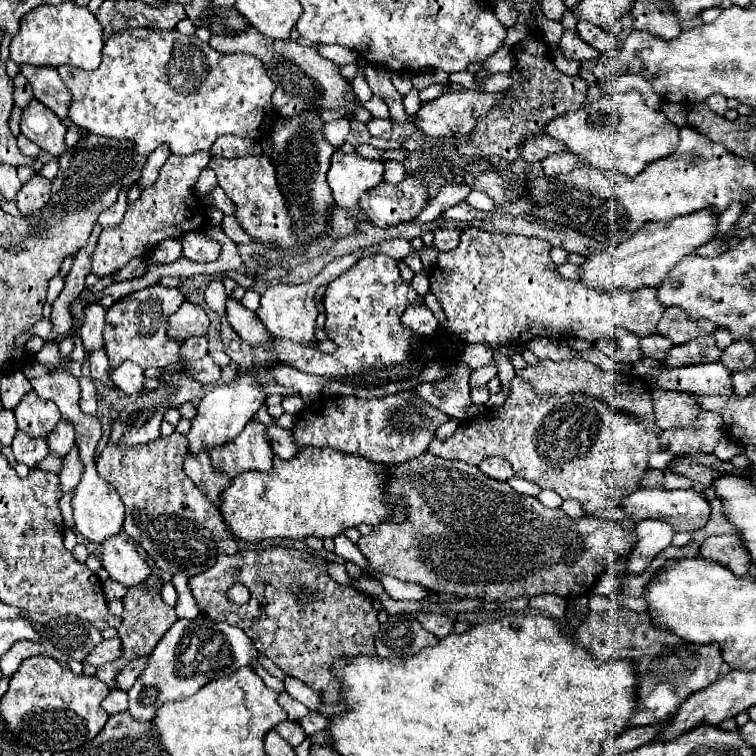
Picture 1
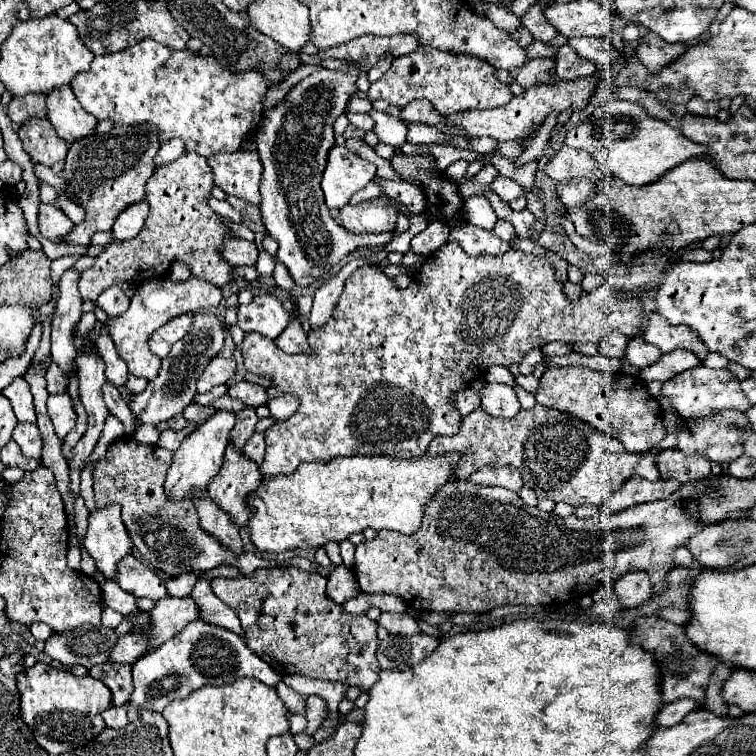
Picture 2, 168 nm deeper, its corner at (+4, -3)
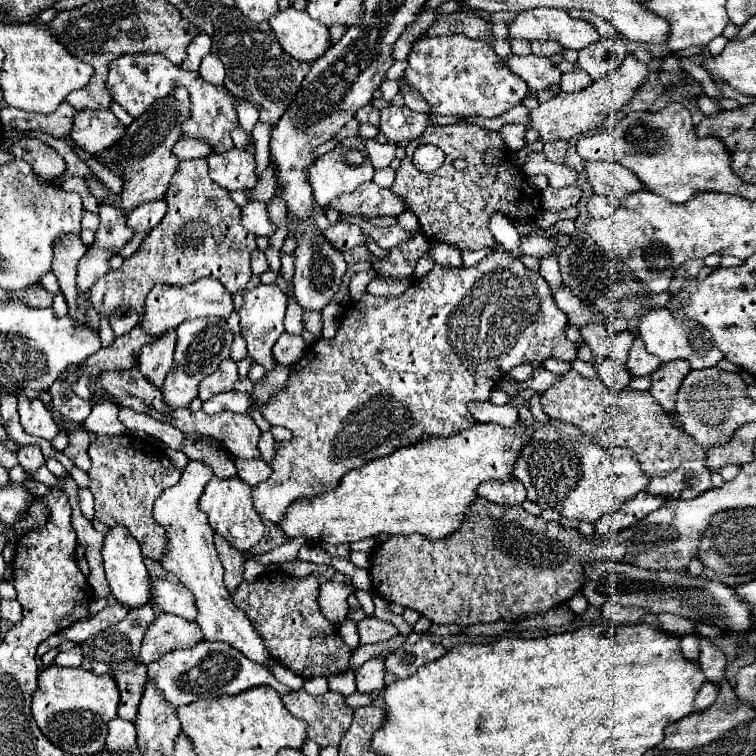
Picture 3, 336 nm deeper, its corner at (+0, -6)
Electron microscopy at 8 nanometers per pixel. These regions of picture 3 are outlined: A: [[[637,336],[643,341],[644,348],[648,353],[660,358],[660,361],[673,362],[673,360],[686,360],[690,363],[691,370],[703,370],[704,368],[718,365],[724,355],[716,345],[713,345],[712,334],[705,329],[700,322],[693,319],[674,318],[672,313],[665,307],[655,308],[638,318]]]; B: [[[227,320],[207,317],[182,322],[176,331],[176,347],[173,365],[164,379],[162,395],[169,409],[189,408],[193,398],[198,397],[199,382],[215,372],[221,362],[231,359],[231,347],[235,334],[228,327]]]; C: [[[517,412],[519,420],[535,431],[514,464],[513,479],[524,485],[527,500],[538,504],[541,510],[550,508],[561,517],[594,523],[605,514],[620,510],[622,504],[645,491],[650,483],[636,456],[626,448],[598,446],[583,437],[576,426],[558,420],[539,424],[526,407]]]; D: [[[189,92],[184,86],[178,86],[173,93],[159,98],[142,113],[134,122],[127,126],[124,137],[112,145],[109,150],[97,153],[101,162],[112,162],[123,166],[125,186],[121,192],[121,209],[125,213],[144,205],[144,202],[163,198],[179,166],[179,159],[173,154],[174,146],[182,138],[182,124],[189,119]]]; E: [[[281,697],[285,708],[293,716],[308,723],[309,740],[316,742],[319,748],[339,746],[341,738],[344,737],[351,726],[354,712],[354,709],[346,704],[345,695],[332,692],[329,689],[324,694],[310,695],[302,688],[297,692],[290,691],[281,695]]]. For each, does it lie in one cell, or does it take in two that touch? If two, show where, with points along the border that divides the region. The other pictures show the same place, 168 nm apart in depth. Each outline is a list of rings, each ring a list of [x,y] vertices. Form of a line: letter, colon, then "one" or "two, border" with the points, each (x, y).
A: one
B: one
C: one
D: one
E: one

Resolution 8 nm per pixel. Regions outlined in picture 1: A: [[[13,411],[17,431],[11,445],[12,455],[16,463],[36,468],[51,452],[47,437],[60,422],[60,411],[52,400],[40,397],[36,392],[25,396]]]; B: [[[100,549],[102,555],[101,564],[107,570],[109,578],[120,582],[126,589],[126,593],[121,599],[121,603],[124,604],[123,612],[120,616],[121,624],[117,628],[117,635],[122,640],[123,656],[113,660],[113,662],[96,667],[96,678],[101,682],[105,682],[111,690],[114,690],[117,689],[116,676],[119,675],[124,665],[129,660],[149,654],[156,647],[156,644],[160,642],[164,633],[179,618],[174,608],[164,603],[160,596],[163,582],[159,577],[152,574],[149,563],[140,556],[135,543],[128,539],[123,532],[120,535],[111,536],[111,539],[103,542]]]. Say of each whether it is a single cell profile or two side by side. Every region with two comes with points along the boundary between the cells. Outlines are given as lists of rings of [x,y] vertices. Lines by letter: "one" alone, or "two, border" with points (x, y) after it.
A: two, border (17, 430), (24, 431), (33, 438), (46, 439)
B: two, border (152, 574), (142, 585), (129, 587), (126, 590)

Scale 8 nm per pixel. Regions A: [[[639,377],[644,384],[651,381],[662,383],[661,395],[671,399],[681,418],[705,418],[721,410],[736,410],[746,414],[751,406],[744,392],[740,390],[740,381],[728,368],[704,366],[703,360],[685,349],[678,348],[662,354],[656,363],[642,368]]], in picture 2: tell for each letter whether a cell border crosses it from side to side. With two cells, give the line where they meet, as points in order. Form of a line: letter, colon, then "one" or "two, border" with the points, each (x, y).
A: two, border (702, 364), (683, 370), (662, 383)

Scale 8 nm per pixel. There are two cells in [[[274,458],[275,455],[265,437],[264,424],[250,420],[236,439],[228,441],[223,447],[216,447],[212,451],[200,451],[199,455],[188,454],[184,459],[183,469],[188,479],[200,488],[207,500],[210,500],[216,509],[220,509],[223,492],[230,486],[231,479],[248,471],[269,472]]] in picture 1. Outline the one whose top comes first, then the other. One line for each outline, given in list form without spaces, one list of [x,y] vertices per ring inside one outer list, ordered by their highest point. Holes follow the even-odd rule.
[[[250,420],[235,440],[209,451],[212,468],[229,479],[248,471],[269,472],[275,455],[265,437],[265,426]]]
[[[200,451],[199,455],[188,454],[184,459],[183,469],[188,479],[200,488],[207,500],[210,500],[216,509],[220,509],[223,492],[230,486],[231,479],[221,475],[221,472],[213,471],[209,451]]]

